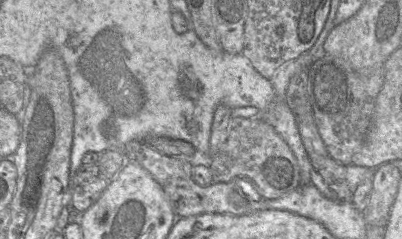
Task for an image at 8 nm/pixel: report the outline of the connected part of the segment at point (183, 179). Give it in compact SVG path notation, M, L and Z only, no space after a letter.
M140 140L128 142L123 149L123 153L130 162L135 162L148 171L160 185L169 200L176 218L189 217L203 213L242 215L260 210L271 210L265 209L265 202L262 198L259 199L259 201L252 201L248 199L247 204L234 206L229 201L229 195L233 191L238 193L243 191L246 196L249 196L250 194L250 191L244 191L242 187L236 183L236 180L225 183L211 183L207 186L198 185L192 179L192 165L189 158L177 158L165 155Z

